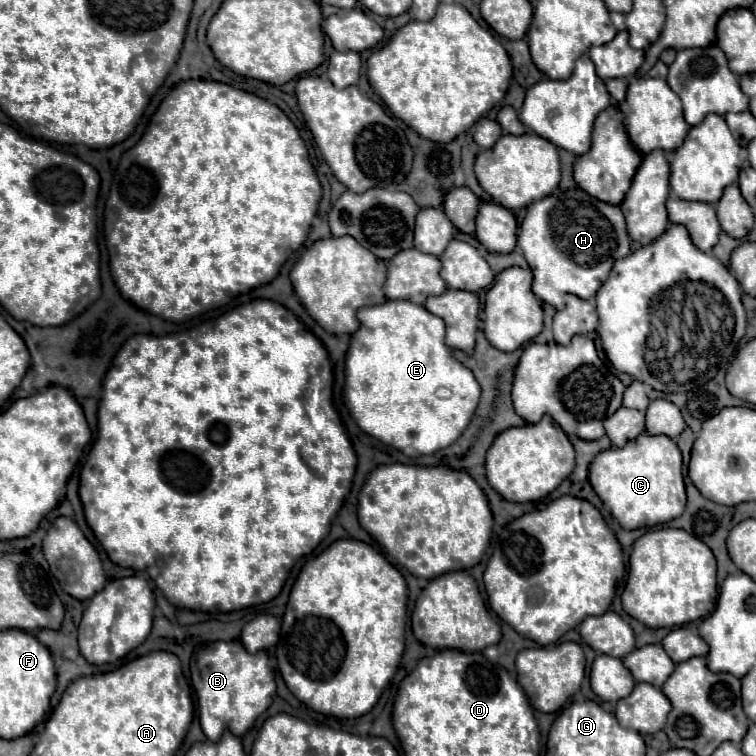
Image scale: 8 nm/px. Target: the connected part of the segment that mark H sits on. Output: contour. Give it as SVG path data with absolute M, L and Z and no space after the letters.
M557 189L545 199L531 203L527 207L525 221L521 223L517 245L523 249L523 255L533 271L533 293L541 301L553 305L555 309L565 307L565 295L569 293L581 299L591 299L609 277L615 257L625 257L631 251L631 239L625 231L625 219L621 209L609 203L601 203L599 199L593 199L581 189L569 189L569 191Z

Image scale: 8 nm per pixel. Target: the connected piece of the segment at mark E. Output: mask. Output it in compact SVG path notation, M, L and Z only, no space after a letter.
M385 301L383 305L363 307L357 311L357 317L361 327L351 337L345 361L345 405L351 417L365 433L383 439L383 443L393 445L409 457L429 455L449 447L469 425L481 389L473 373L445 345L445 321L411 301Z

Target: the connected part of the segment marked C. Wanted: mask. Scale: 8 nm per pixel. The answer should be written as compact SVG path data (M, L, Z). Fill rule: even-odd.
M641 433L623 447L613 447L601 451L589 465L589 481L601 501L611 509L613 517L621 523L623 529L655 527L679 517L685 509L685 483L683 483L683 457L677 443L665 435Z

